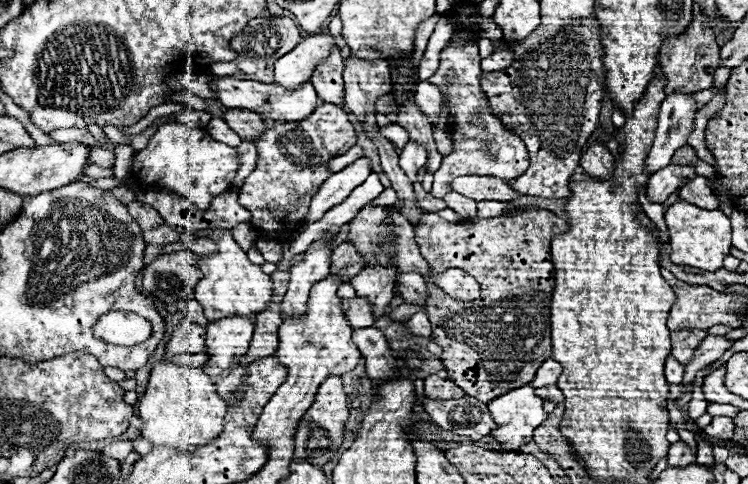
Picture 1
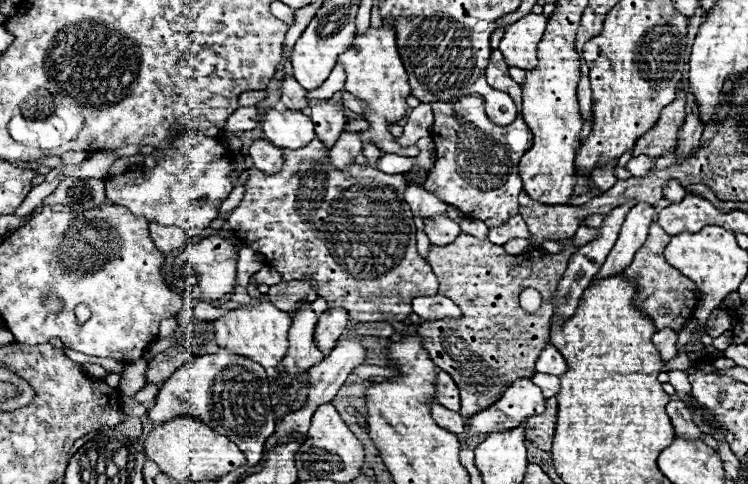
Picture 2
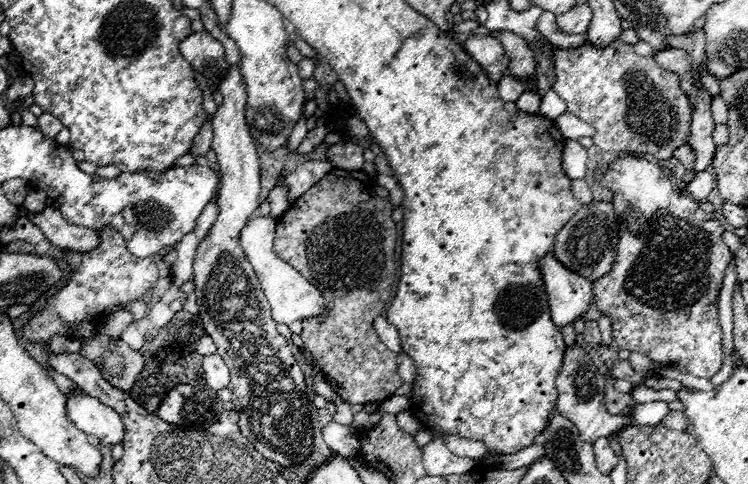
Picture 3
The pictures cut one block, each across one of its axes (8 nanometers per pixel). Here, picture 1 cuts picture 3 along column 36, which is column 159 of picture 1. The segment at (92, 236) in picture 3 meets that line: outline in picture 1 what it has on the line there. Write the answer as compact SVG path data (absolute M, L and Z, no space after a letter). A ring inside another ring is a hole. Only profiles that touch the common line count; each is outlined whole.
M136 200L136 202L128 204L128 212L134 216L134 220L140 224L142 230L154 230L154 228L158 228L158 226L164 224L162 216L152 206L148 206L144 202Z

